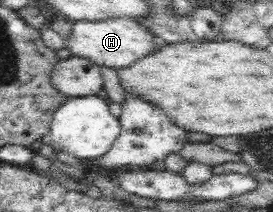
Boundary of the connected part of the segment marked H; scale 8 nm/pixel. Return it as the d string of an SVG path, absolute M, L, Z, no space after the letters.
M130 18L75 21L71 25L70 34L63 40L64 48L68 49L71 56L83 57L100 68L112 67L112 69L130 66L137 59L151 54L152 50L162 47L162 43L159 43L146 27Z

